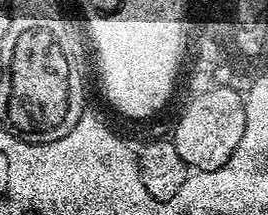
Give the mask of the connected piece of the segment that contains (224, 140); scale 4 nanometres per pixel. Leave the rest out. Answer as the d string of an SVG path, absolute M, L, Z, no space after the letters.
M227 89L213 91L213 95L199 97L197 103L185 103L183 111L177 119L177 128L171 132L175 149L179 149L179 157L183 157L185 164L193 171L214 171L227 165L225 159L229 151L235 149L237 139L243 139L243 105L237 103L237 95L233 95L233 91Z

